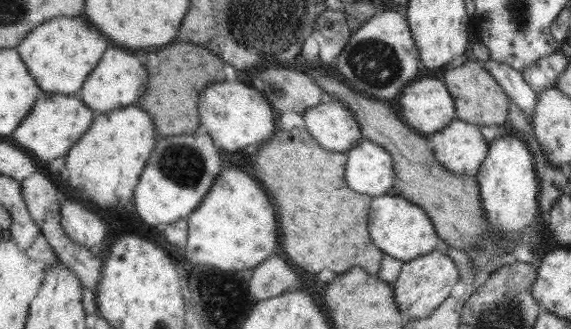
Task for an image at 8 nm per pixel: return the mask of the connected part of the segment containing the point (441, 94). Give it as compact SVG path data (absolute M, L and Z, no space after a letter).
M440 79L413 81L398 97L401 119L426 137L441 131L456 118L454 97Z

